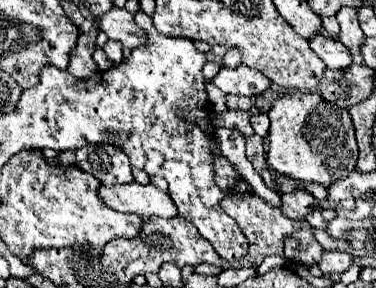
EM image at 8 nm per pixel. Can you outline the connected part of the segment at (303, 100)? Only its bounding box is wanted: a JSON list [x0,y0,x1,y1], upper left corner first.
[268,91,358,187]

